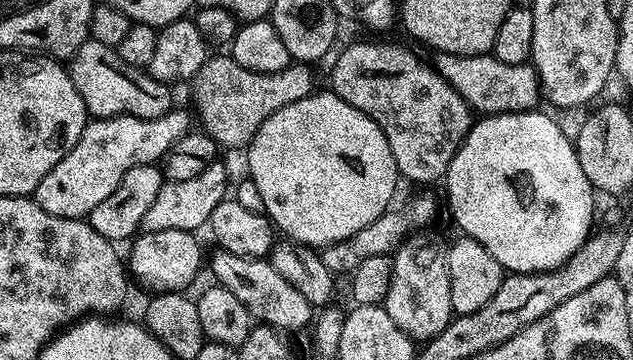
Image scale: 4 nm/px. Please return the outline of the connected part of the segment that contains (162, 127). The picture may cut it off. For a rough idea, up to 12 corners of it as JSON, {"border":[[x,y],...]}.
{"border":[[192,115],[88,121],[33,195],[86,219],[129,168],[158,163]]}

